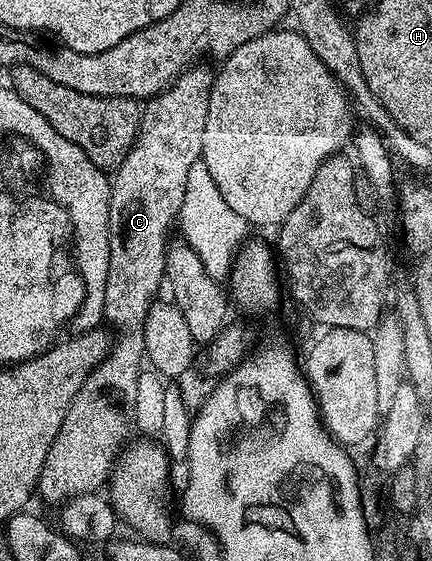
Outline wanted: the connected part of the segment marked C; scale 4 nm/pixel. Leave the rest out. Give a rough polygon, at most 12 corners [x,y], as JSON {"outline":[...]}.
{"outline":[[213,70],[145,100],[110,184],[116,332],[44,457],[36,495],[107,486],[135,430],[146,314],[166,279]]}

